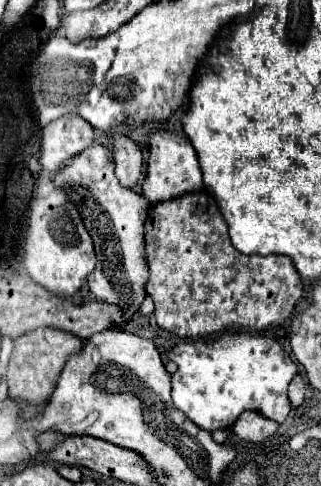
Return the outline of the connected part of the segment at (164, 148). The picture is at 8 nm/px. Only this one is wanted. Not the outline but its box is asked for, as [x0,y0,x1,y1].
[142,133,202,203]

